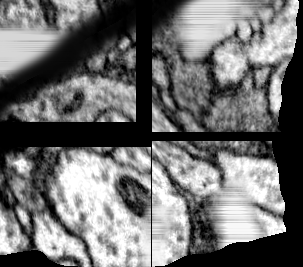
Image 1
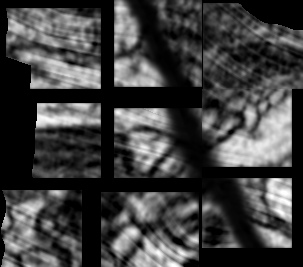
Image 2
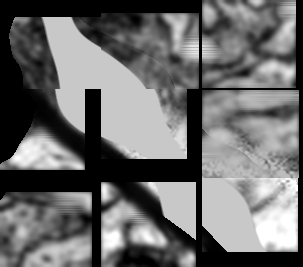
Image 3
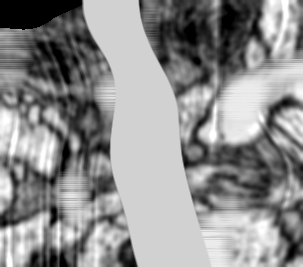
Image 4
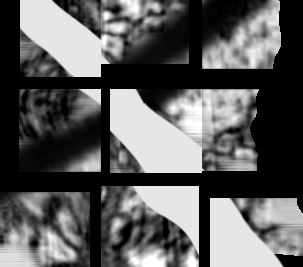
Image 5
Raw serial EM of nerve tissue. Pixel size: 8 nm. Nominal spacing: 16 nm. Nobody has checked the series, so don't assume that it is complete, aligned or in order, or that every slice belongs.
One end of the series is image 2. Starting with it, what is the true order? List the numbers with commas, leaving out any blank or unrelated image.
2, 4, 1, 3, 5

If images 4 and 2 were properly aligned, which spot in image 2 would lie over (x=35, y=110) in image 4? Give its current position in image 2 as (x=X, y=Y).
(x=250, y=114)

